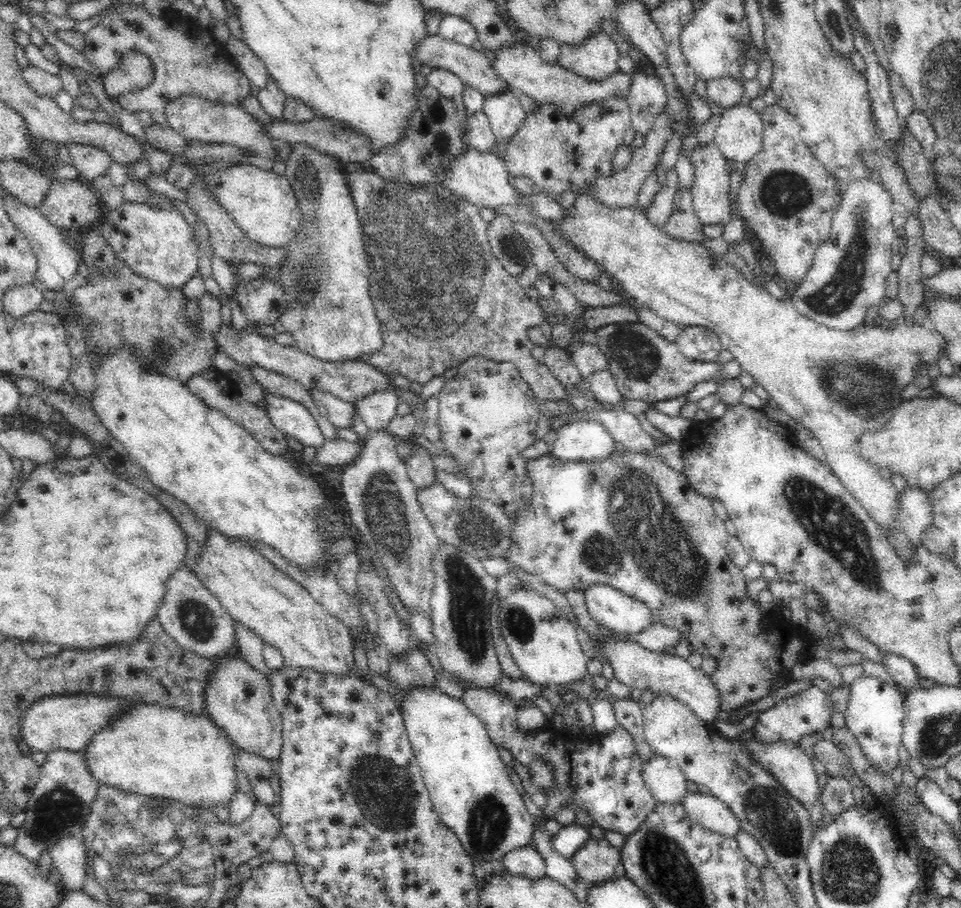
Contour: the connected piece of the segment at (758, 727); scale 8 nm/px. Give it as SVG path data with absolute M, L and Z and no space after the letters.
M812 686L793 696L783 698L778 704L761 712L758 722L752 730L764 743L788 740L799 745L802 736L806 736L806 734L814 735L816 732L826 730L826 728L831 726L833 711L834 706L829 699L829 693Z

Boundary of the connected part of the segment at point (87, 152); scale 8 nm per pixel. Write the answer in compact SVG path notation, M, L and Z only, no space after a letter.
M66 142L64 145L68 148L79 178L88 182L106 175L114 161L106 150L94 145L74 144L73 142Z

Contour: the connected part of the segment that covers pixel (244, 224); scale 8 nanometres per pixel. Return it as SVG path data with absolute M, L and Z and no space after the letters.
M242 163L212 172L205 178L207 190L217 198L220 206L228 212L252 242L280 248L296 234L301 213L298 212L294 189L284 176Z

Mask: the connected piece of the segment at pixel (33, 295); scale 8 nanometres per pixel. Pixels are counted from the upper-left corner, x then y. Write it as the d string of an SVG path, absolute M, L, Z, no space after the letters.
M33 283L6 290L1 298L5 313L12 314L13 318L22 318L32 310L39 310L44 291L40 285Z

